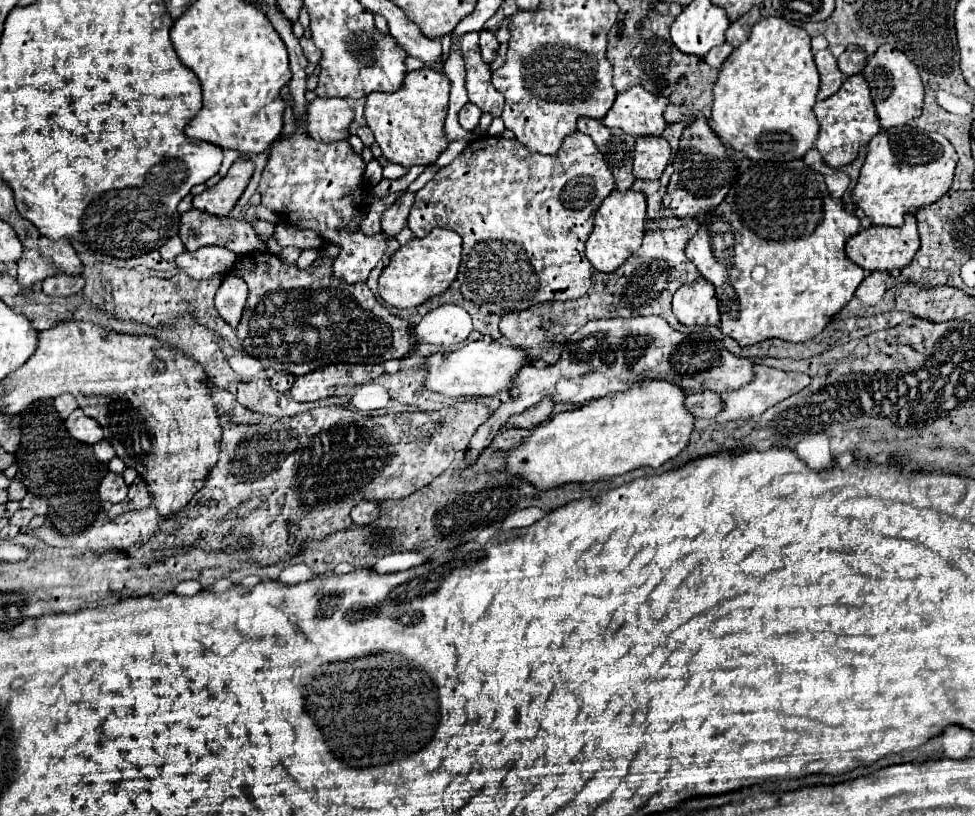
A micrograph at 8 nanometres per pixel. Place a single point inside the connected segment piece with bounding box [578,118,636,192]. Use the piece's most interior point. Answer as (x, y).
(617, 147)

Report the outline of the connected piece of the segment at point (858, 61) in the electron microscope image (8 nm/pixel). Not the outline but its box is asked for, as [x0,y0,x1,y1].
[838,50,866,78]

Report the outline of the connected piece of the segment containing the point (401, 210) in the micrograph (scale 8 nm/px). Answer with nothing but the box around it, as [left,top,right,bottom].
[382,192,414,236]

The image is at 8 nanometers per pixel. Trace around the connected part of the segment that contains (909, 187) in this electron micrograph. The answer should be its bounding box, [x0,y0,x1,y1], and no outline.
[852,126,958,226]

